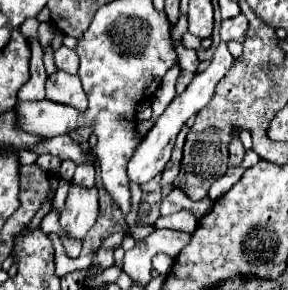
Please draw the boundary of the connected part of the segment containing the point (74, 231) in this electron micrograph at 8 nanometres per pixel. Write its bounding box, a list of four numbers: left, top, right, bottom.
[60,185,98,239]

